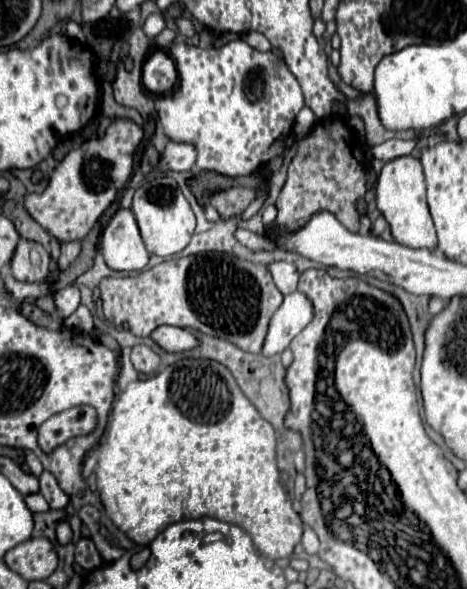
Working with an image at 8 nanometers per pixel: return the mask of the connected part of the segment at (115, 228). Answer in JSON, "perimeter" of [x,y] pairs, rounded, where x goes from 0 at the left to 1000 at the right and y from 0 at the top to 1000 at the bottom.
{"perimeter":[[[257,353],[218,397],[223,441],[240,458],[291,462],[313,455],[317,424],[300,404],[300,390],[283,357]]]}

